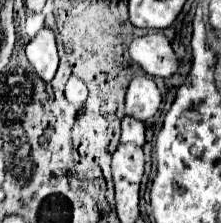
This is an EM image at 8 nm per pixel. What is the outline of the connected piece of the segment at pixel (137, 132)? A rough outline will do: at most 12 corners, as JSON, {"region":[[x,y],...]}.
{"region":[[132,117],[122,119],[122,143],[142,147],[144,123]]}

